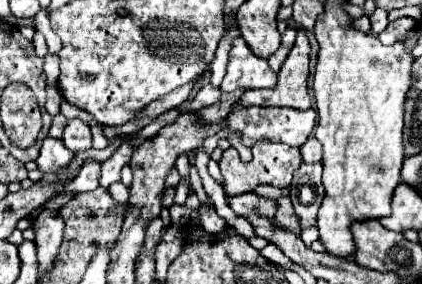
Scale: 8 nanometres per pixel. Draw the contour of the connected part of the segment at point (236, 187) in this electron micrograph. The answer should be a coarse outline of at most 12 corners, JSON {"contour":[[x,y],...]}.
{"contour":[[259,139],[243,163],[235,148],[219,161],[225,197],[259,185],[289,187],[297,147]]}

